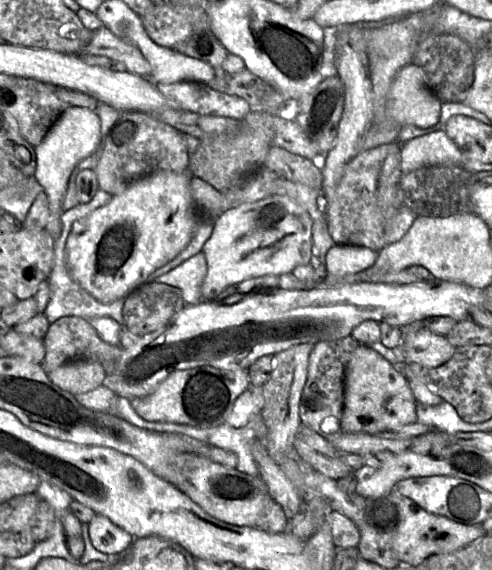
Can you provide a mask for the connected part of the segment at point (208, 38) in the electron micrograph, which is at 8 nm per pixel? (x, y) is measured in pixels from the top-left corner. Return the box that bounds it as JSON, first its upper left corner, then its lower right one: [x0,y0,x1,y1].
[174,20,229,68]

